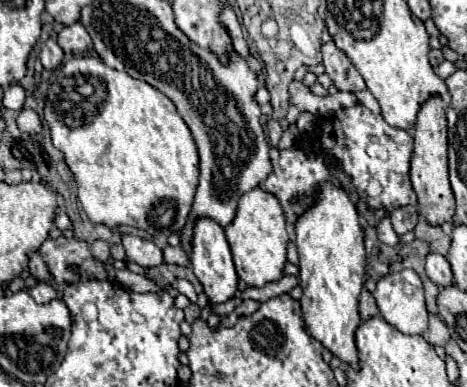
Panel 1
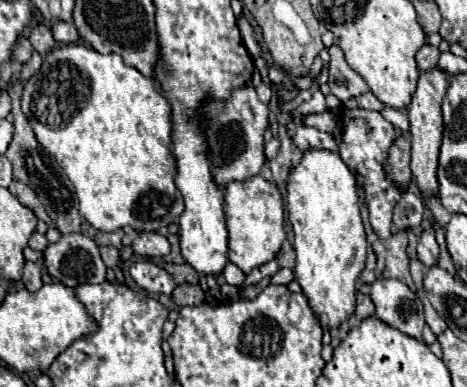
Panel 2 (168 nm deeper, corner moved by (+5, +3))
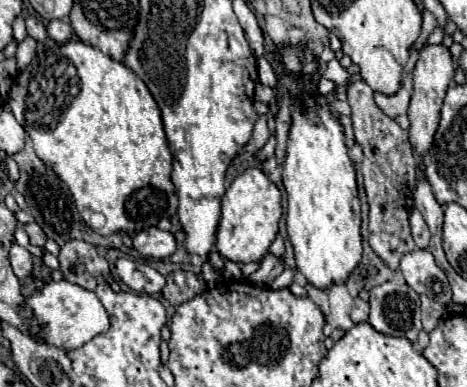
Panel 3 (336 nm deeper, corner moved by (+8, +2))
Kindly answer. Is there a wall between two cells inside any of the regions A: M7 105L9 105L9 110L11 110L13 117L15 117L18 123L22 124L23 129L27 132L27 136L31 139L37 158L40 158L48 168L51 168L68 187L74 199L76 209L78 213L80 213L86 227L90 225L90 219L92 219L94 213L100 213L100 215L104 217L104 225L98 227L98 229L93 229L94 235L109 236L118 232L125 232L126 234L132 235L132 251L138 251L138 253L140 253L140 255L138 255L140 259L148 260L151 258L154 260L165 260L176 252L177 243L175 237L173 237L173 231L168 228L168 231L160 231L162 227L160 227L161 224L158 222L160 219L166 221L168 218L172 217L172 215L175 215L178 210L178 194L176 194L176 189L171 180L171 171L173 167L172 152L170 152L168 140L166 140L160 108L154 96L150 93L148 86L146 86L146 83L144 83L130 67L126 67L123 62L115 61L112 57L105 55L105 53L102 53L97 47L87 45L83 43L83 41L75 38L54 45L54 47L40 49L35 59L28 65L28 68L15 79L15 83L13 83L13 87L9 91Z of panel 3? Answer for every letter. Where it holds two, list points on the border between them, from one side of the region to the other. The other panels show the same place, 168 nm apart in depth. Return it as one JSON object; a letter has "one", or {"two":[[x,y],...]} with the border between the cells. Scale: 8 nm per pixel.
{"A":{"two":[[159,227],[154,225],[131,234]]}}

